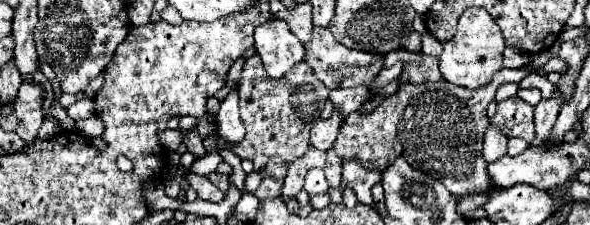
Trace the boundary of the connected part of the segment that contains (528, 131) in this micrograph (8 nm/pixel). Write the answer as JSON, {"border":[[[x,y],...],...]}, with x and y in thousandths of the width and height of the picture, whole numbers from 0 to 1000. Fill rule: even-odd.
{"border":[[[863,431],[842,458],[842,502],[832,520],[832,547],[849,573],[856,609],[880,609],[900,636],[907,618],[903,564],[903,467],[880,431]]]}

